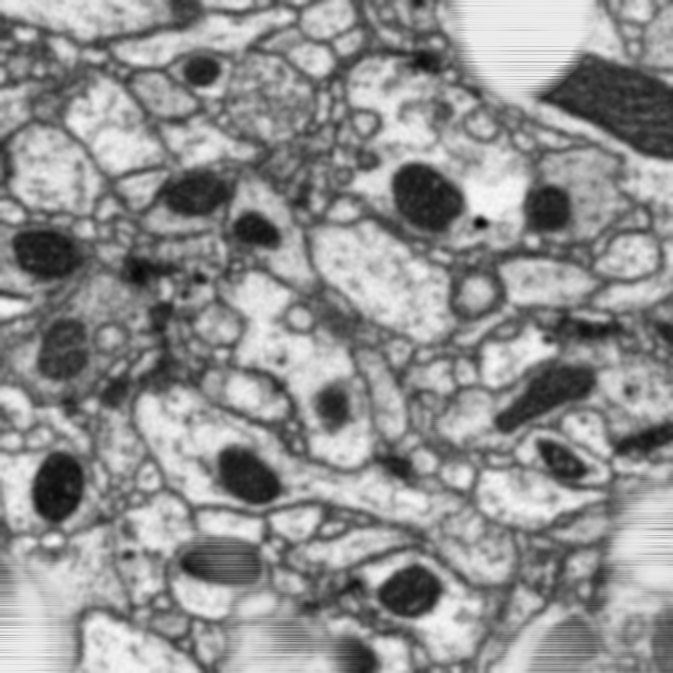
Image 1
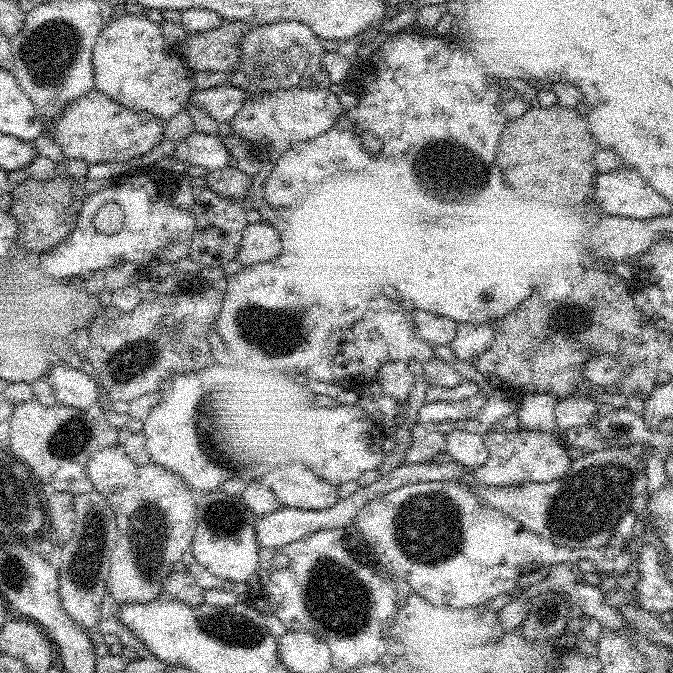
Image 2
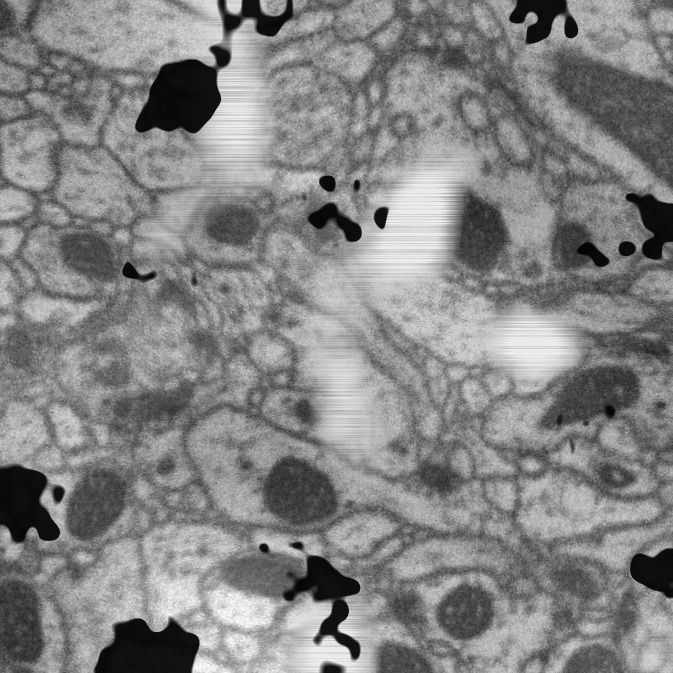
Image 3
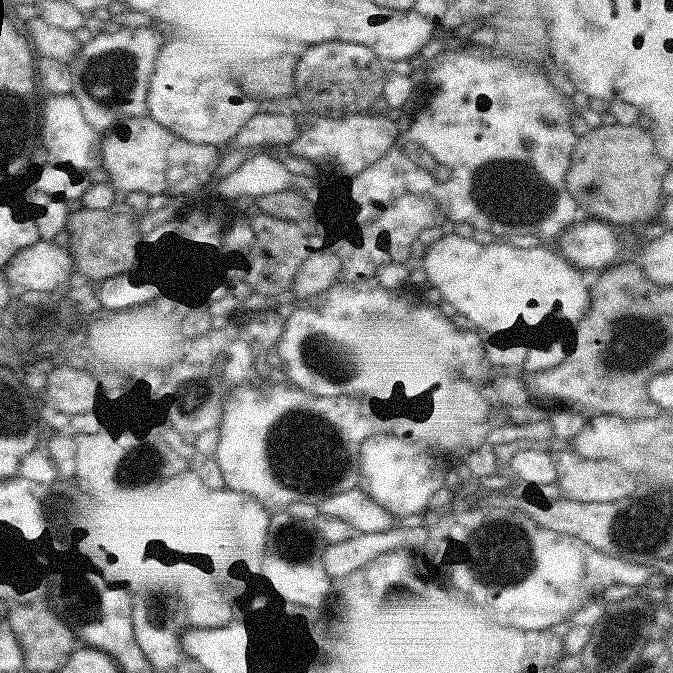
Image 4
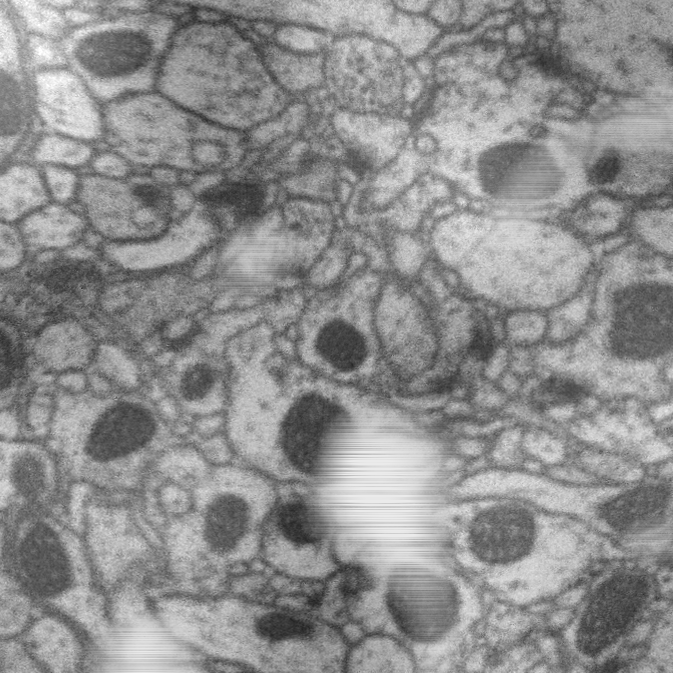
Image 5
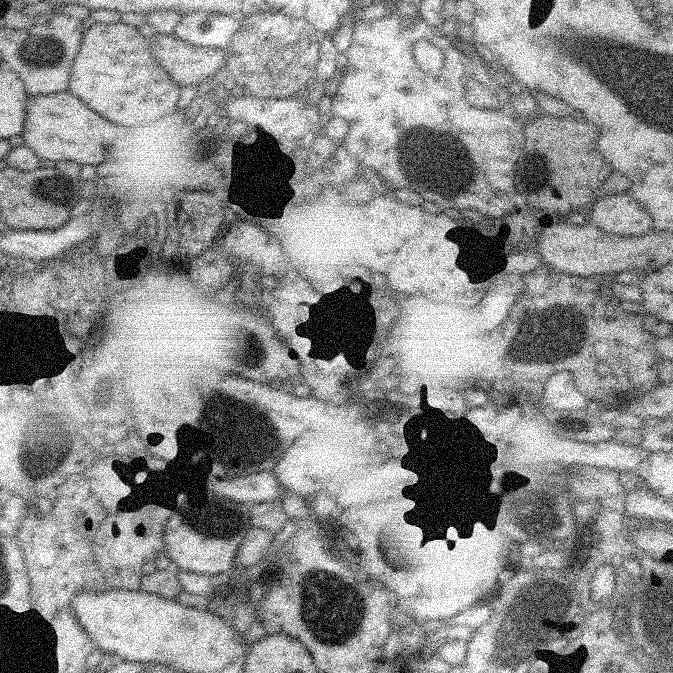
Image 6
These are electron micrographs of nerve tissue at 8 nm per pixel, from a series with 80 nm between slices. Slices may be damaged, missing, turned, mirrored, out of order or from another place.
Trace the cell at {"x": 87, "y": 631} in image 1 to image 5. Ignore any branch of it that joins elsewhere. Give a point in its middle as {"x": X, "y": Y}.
{"x": 290, "y": 647}

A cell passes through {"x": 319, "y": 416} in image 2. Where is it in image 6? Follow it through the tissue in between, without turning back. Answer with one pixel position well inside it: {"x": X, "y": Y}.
{"x": 307, "y": 465}

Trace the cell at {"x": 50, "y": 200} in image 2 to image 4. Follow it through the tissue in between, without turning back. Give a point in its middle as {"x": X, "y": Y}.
{"x": 104, "y": 243}

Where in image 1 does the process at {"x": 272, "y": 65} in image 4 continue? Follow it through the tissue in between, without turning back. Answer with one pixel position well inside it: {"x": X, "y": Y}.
{"x": 160, "y": 97}

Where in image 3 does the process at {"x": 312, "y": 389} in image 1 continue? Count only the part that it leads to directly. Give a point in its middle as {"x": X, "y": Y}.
{"x": 382, "y": 417}

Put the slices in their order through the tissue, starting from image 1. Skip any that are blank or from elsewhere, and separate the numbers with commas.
1, 3, 6, 5, 4, 2

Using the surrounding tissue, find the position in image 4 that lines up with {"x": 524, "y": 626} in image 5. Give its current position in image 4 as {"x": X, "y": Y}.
{"x": 525, "y": 652}

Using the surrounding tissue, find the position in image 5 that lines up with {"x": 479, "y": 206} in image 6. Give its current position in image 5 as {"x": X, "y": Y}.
{"x": 554, "y": 201}

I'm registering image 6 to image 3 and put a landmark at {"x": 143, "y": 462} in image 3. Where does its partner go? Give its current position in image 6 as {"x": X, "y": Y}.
{"x": 79, "y": 399}

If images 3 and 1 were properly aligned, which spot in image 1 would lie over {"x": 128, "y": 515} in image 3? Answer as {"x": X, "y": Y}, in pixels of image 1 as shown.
{"x": 93, "y": 498}

